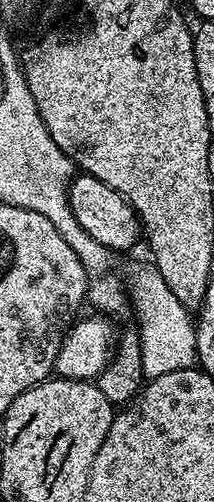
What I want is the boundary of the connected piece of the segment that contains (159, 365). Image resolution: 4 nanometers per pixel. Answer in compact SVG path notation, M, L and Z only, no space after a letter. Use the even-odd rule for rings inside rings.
M146 266L146 268L141 268L134 274L133 308L137 311L137 325L135 325L135 328L141 339L142 370L146 377L152 378L163 374L171 374L171 370L192 368L198 363L197 329L194 317L191 315L190 309L183 307L179 302L179 298L175 298L175 294L171 294L167 282L163 282L163 274L159 274L156 268Z

